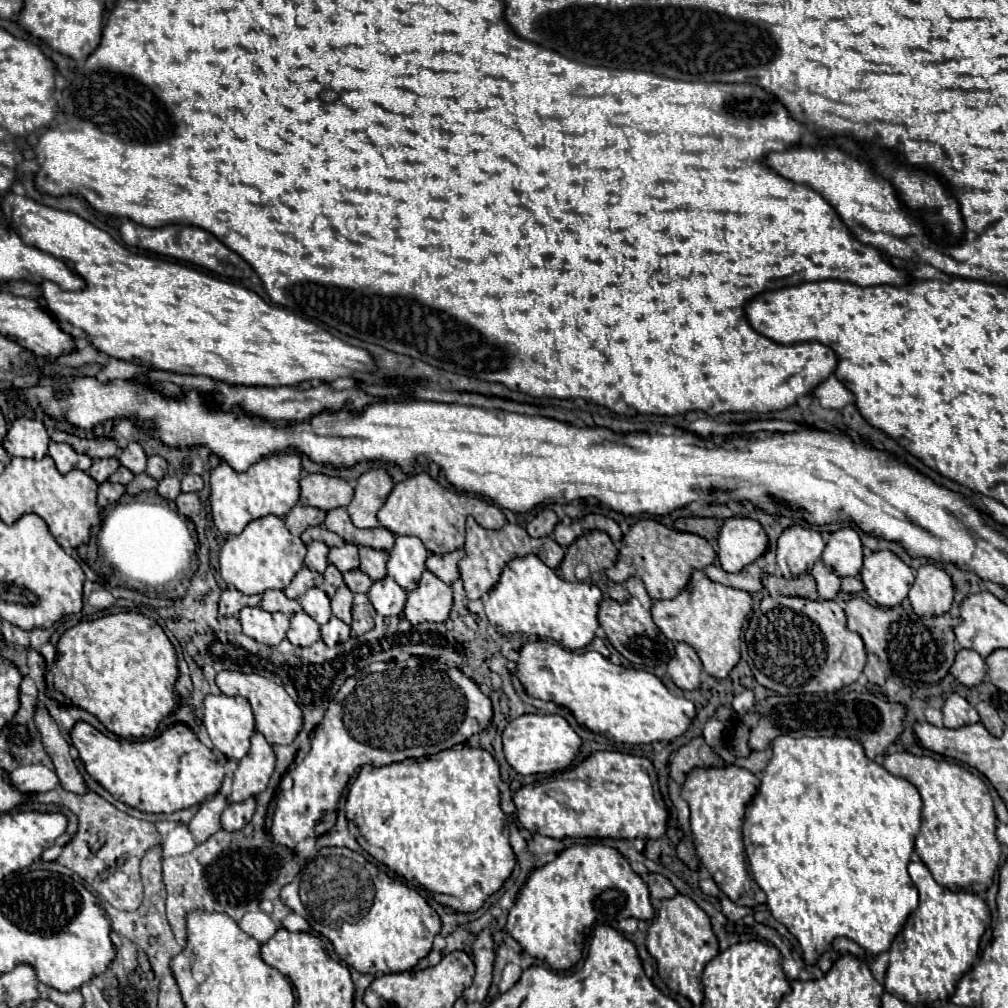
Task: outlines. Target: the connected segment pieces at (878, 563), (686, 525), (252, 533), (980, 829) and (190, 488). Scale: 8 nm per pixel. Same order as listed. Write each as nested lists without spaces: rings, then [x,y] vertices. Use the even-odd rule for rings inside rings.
[[[882,550],[864,558],[860,580],[878,606],[896,606],[908,596],[914,574],[896,554]]]
[[[680,518],[674,522],[674,530],[682,530],[682,532],[690,532],[690,534],[698,534],[702,538],[706,538],[712,546],[716,546],[716,538],[720,532],[722,522],[716,518]]]
[[[262,516],[252,520],[242,534],[228,536],[220,550],[220,576],[242,594],[264,594],[266,590],[284,590],[304,566],[306,546],[292,536],[278,516]]]
[[[896,752],[886,758],[884,768],[908,780],[922,796],[922,828],[916,838],[916,854],[928,866],[934,880],[944,888],[984,892],[992,884],[1000,862],[1000,842],[996,840],[996,812],[982,778],[974,776],[960,764],[932,760],[928,756],[912,756]]]
[[[196,474],[182,476],[182,492],[200,492],[202,490],[202,478]]]

